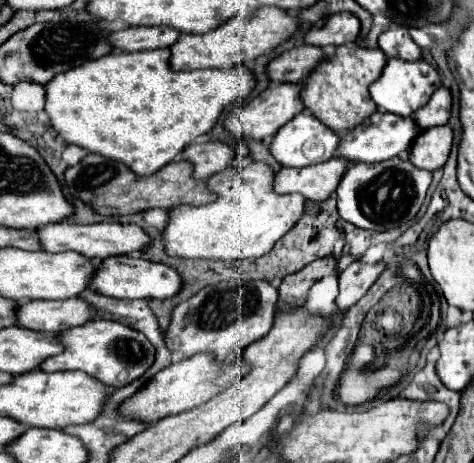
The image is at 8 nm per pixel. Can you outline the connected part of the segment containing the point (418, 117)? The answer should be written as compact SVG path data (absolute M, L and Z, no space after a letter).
M440 86L432 94L430 102L414 114L414 120L422 130L432 128L432 126L440 126L440 124L448 124L450 108L452 108L452 94L448 88Z

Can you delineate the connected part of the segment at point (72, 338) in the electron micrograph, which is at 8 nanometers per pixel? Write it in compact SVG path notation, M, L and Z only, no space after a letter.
M98 318L98 320L92 320L90 324L70 328L68 332L62 332L58 338L64 344L64 352L60 356L48 358L40 366L40 370L44 370L44 372L80 370L80 372L86 372L86 374L94 376L96 380L108 384L110 388L122 388L122 386L134 382L154 364L154 358L156 358L154 346L148 342L148 338L142 332L132 330L132 328L112 322L112 320Z

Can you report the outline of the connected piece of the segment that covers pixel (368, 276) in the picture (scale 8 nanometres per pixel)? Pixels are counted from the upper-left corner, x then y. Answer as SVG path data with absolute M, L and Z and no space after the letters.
M356 260L344 272L340 272L338 276L340 294L336 298L338 312L346 312L350 306L354 306L368 292L368 288L378 280L384 268L386 268L384 262L366 264L366 262Z

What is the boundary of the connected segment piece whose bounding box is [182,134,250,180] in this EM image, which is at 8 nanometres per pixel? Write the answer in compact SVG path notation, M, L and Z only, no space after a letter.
M208 134L198 137L199 142L190 144L184 148L182 158L190 160L194 164L194 178L196 180L208 180L210 176L222 172L226 166L230 166L236 158L248 158L250 150L246 142L240 142L238 146L224 144L224 142L211 141Z

